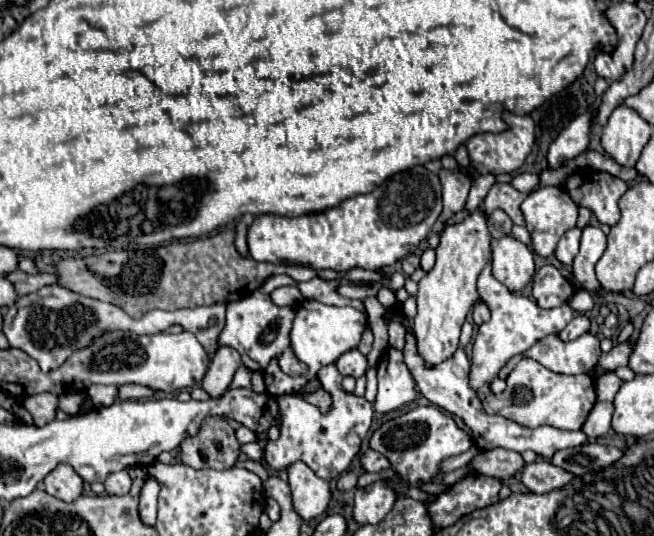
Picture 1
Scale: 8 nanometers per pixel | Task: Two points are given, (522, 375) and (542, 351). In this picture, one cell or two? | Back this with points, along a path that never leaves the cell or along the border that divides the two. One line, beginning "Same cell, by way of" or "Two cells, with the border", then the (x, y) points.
Two cells, with the border (506, 380), (508, 375), (514, 370), (514, 367), (523, 358), (534, 359), (541, 366), (554, 371), (554, 373), (564, 375), (589, 374)

